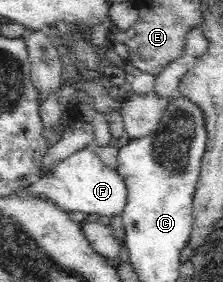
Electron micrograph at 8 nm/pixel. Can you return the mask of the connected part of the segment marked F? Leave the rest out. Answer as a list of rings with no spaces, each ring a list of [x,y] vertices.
[[[93,147],[82,148],[70,157],[53,163],[48,172],[41,172],[40,178],[24,188],[34,196],[48,197],[60,210],[79,211],[86,215],[103,215],[111,219],[120,217],[126,202],[126,185],[113,168],[106,167],[93,152]]]

